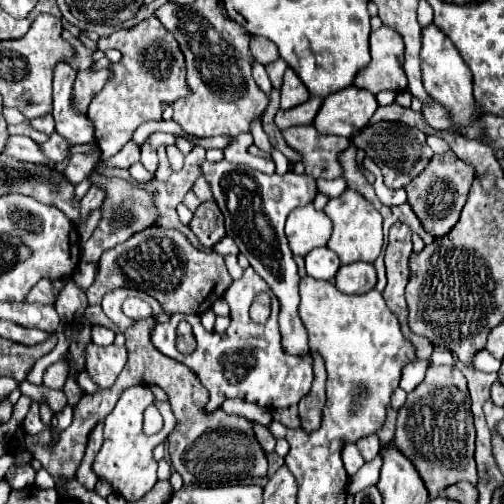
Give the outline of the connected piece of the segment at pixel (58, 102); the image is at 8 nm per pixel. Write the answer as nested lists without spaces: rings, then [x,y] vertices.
[[[57,65],[53,79],[53,119],[55,131],[69,139],[73,145],[93,141],[93,123],[73,109],[73,83],[77,71],[73,67]]]

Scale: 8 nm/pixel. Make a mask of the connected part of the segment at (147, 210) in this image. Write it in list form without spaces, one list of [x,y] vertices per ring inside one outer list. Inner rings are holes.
[[[95,173],[91,183],[105,193],[105,199],[103,199],[103,207],[101,207],[103,209],[101,221],[99,221],[97,229],[93,231],[93,237],[89,237],[89,241],[83,243],[81,261],[85,261],[85,263],[95,263],[103,251],[115,247],[117,243],[127,241],[131,235],[139,233],[147,227],[157,225],[157,215],[159,215],[153,197],[139,185],[133,185],[119,177],[105,177],[101,173]]]

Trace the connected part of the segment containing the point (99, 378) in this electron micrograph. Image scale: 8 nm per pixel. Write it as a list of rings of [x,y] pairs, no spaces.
[[[91,343],[87,347],[89,377],[101,389],[107,389],[115,383],[115,379],[121,373],[125,361],[127,361],[127,349],[125,347],[115,347],[115,345],[99,347],[95,343]]]

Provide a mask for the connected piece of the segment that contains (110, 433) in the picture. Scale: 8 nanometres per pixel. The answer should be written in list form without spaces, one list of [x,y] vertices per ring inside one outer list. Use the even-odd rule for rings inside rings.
[[[149,387],[125,389],[125,393],[117,401],[113,413],[109,413],[105,419],[105,441],[93,463],[95,473],[101,479],[107,479],[113,485],[113,489],[119,495],[123,495],[127,501],[139,501],[157,483],[157,461],[151,457],[151,451],[155,445],[159,445],[167,439],[167,435],[173,431],[173,425],[175,425],[175,417],[169,409],[169,403],[157,401]],[[151,403],[155,403],[159,413],[163,415],[163,429],[155,435],[145,435],[143,433],[143,413]]]

